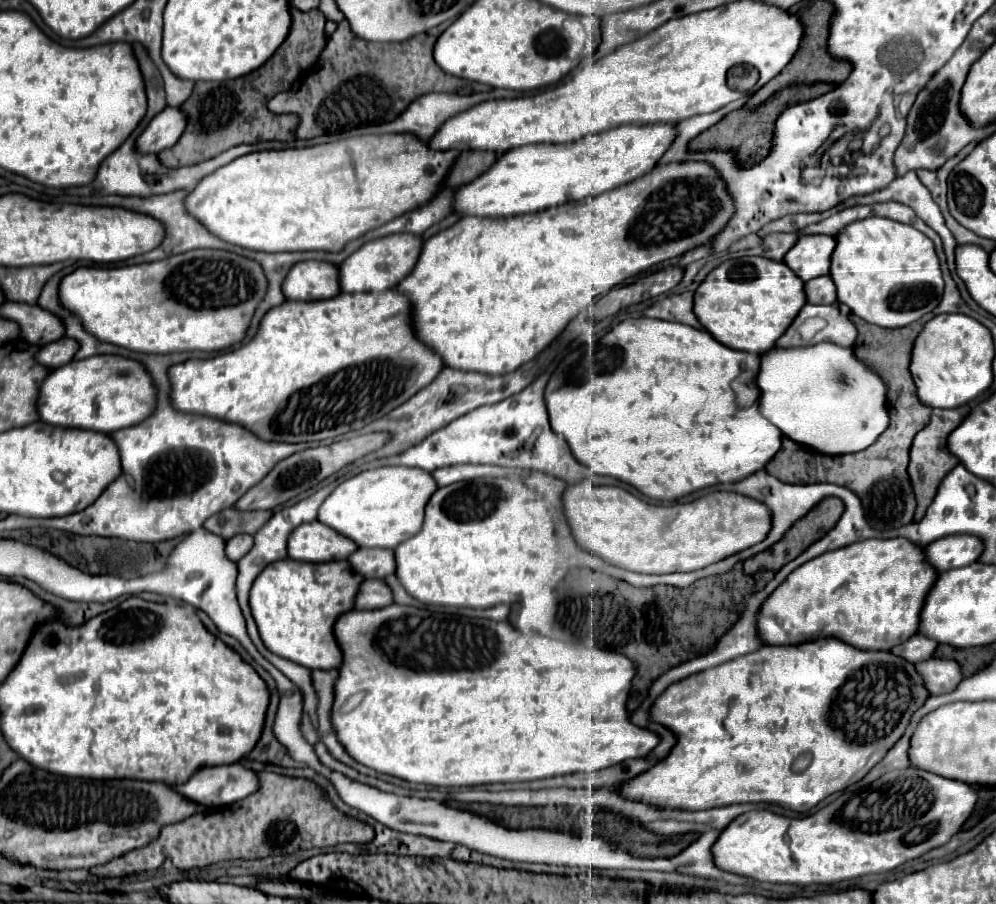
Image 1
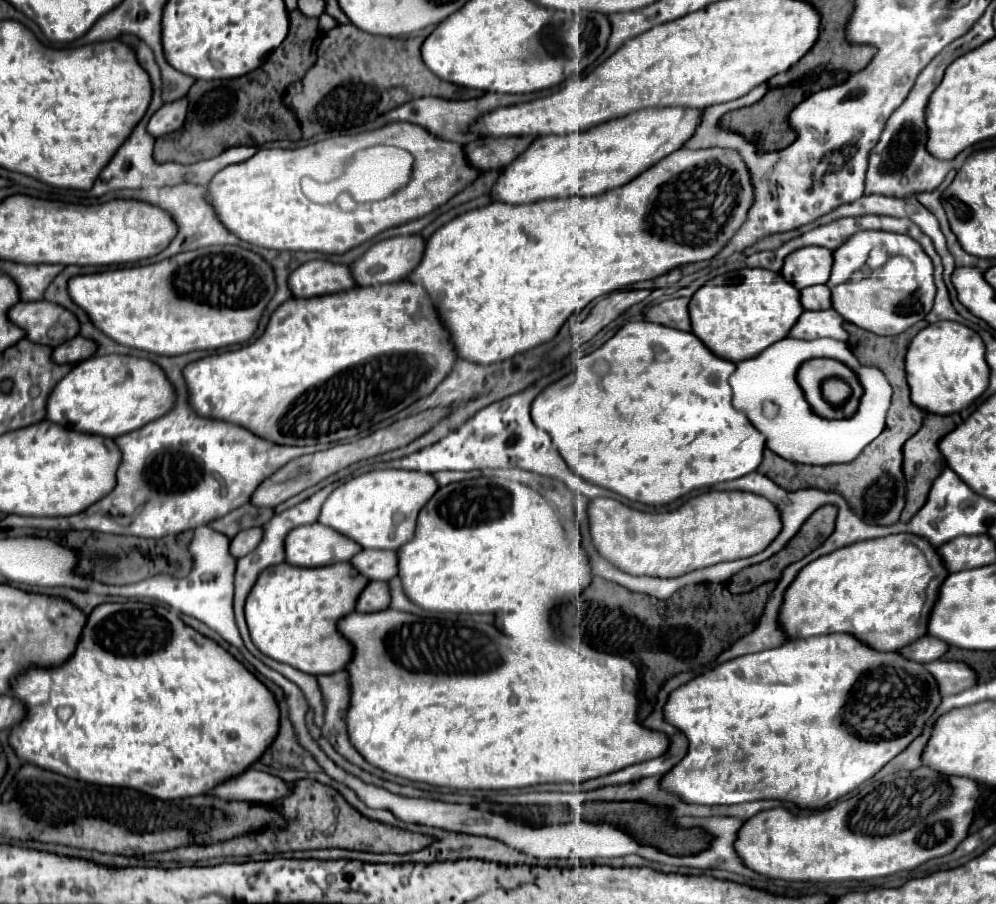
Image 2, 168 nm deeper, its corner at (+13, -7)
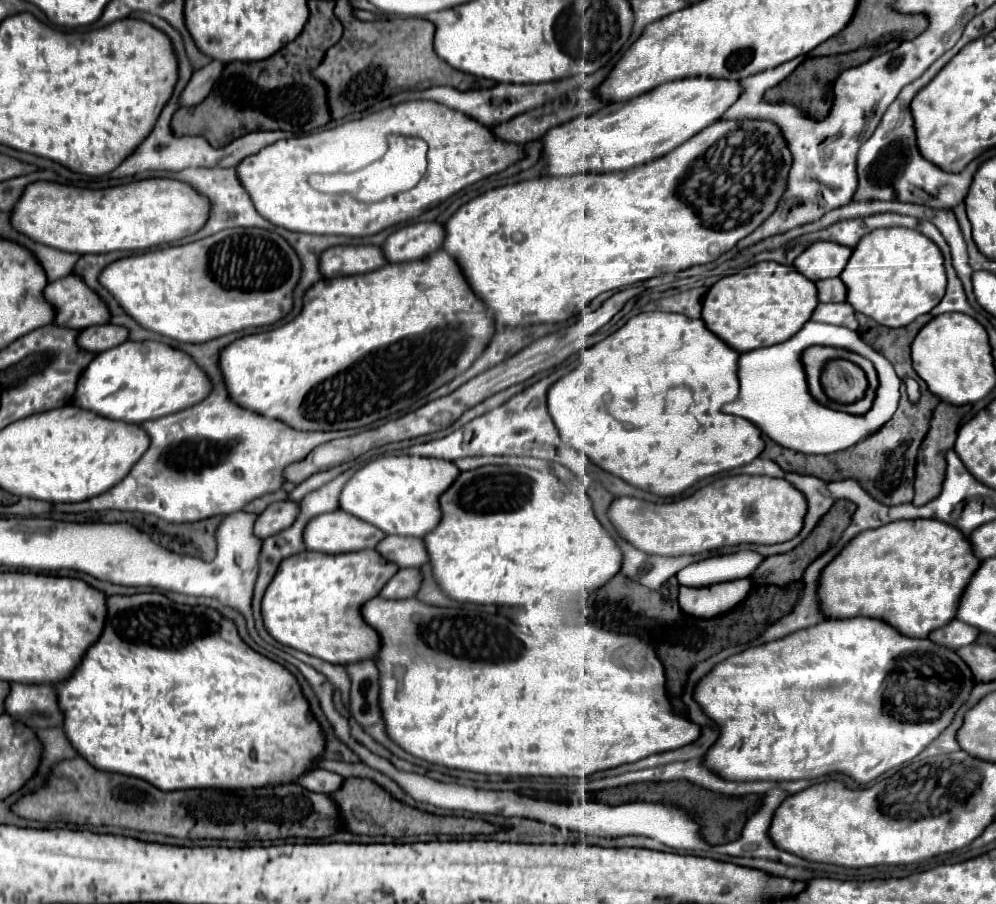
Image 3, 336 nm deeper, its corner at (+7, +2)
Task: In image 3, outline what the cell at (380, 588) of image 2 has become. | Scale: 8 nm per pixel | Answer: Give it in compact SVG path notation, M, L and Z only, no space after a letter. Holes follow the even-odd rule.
M402 568L398 574L382 588L382 598L414 598L422 586L422 572L420 568Z

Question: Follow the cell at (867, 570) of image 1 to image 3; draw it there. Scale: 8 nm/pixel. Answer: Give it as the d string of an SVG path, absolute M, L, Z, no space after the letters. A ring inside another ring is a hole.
M896 520L876 530L860 532L846 544L832 564L824 568L820 576L820 604L828 618L868 616L882 618L906 636L926 638L930 632L946 626L956 618L960 598L970 578L978 570L980 560L972 552L972 544L958 528L948 526L942 520Z

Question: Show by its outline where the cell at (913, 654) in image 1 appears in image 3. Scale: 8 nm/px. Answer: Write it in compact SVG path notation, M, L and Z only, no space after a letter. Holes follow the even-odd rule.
M952 620L944 628L934 630L928 638L932 642L938 642L942 646L950 646L950 648L958 650L958 648L962 648L966 644L972 644L978 638L978 630L974 626L970 626L970 624L960 622L960 620Z

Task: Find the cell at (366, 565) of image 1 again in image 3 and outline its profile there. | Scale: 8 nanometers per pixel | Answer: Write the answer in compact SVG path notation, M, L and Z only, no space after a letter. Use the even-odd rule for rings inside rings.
M386 536L376 550L390 562L396 562L400 568L410 566L424 566L428 564L428 552L422 538L410 538L410 536Z

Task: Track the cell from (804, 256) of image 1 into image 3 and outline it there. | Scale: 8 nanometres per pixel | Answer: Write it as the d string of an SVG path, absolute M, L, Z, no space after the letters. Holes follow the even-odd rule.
M816 242L796 258L794 266L806 278L818 282L824 278L840 276L850 256L852 256L852 248L848 246L840 246L832 242Z

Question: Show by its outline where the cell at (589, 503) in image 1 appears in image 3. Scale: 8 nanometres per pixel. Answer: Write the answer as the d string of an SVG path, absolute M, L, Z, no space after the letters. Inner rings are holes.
M726 476L670 504L616 498L608 516L616 530L638 550L660 556L702 554L736 544L778 544L792 540L804 526L808 504L792 484L770 476Z

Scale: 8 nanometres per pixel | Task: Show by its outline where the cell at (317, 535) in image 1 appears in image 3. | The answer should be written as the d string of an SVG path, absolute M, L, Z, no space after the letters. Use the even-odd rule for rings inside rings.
M344 510L320 514L312 518L304 530L306 548L324 554L376 548L376 544L384 538L386 534L380 528L368 522L360 522L360 518L344 514Z

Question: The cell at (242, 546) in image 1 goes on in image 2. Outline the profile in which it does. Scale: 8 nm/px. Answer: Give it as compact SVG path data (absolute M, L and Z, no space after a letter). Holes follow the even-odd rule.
M244 529L230 541L230 555L234 559L240 559L248 555L262 539L262 529Z

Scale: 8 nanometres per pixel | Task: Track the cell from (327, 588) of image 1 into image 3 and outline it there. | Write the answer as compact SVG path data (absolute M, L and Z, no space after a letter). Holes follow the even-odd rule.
M376 550L348 554L300 552L286 558L262 600L262 616L268 632L282 644L322 658L330 664L350 664L374 658L380 650L378 632L360 614L362 606L376 598L384 584L400 570L380 558Z

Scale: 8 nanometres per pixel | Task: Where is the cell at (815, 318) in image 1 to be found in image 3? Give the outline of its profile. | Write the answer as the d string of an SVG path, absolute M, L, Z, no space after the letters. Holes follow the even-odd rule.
M842 302L842 304L818 304L818 310L812 314L812 320L858 330L854 308L848 302Z

